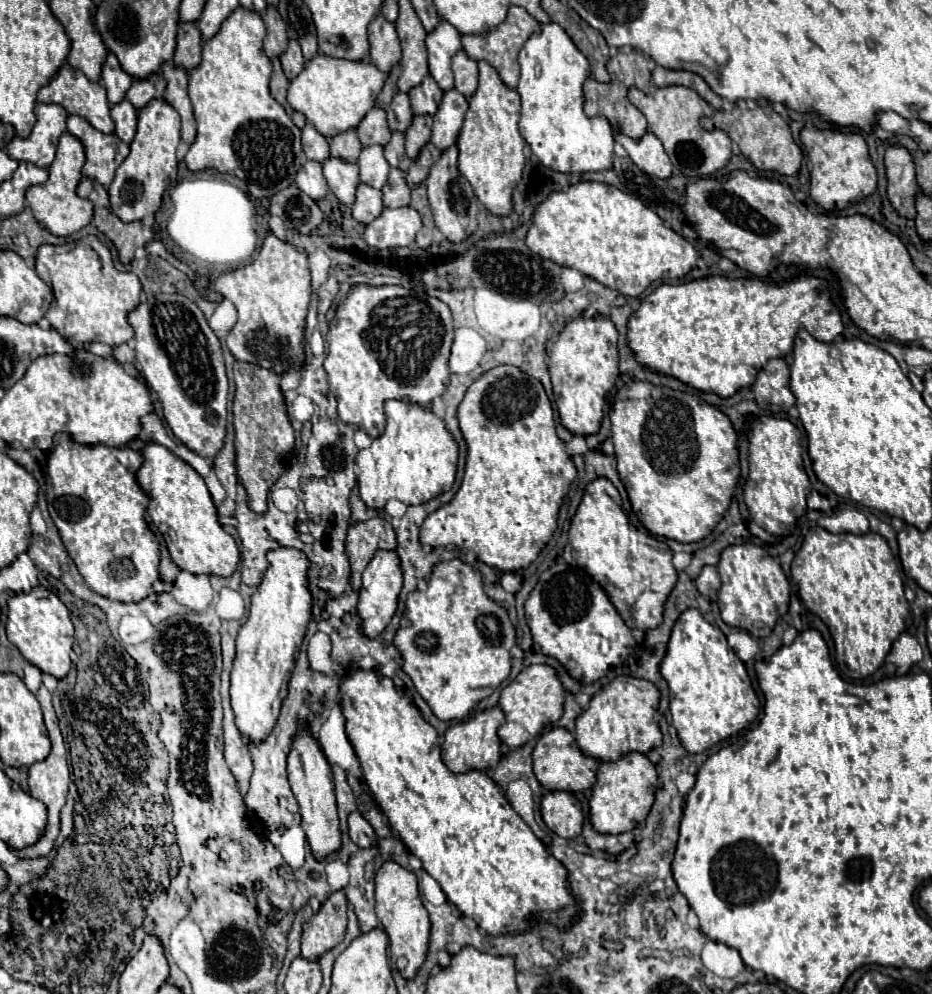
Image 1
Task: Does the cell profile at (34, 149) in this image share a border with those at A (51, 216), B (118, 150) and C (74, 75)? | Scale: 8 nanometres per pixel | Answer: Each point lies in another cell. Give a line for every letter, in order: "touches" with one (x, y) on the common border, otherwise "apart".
A: touches (56, 149)
B: touches (66, 122)
C: touches (55, 103)

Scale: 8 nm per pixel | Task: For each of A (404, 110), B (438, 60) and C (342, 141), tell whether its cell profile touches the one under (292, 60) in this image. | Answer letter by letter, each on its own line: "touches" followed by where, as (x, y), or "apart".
A: apart
B: apart
C: apart

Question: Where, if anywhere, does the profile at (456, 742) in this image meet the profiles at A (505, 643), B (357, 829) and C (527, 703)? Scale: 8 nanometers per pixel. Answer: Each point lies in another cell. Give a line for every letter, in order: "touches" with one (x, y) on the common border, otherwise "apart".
A: touches (461, 720)
B: apart
C: touches (500, 725)

